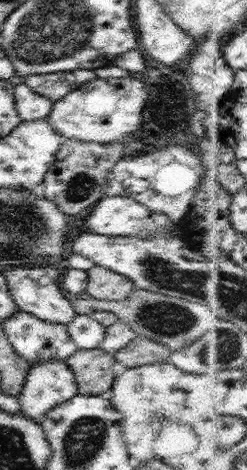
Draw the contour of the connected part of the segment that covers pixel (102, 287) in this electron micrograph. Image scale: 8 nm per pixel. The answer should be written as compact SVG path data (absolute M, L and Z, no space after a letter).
M94 265L87 270L85 292L95 299L124 300L135 288L133 282L109 268Z

